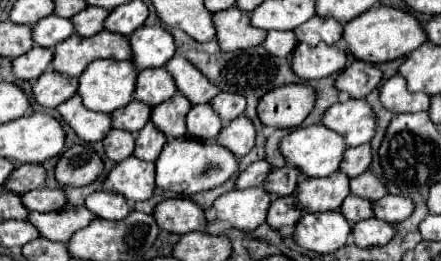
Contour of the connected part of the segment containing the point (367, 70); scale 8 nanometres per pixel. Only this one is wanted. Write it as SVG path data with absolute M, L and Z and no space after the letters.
M353 61L349 67L341 71L335 81L337 91L349 93L353 99L363 99L369 95L381 81L381 71L375 65L367 65L363 61Z

